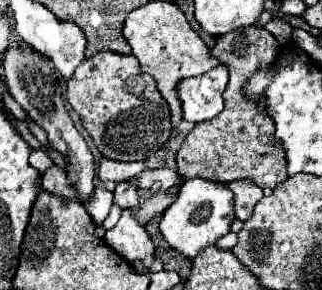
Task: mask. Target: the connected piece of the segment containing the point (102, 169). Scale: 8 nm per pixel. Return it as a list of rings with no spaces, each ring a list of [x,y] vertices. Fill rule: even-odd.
[[[101,159],[99,163],[99,179],[101,181],[125,181],[135,177],[145,169],[145,163],[121,163],[121,161],[111,161],[111,159]]]

